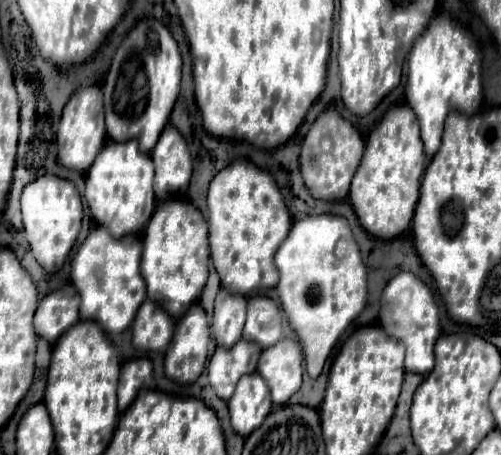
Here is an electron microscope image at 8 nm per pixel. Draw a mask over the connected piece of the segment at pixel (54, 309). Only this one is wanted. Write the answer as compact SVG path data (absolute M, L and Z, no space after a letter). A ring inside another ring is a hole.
M66 285L60 291L50 293L38 305L34 327L36 335L44 337L50 345L54 345L70 327L74 327L80 319L80 299L74 299L76 291L72 285Z

